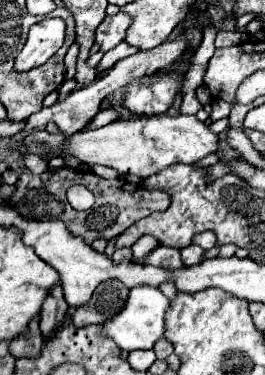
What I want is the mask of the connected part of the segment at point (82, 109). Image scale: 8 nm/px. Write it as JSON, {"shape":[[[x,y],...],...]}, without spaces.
{"shape":[[[178,35],[174,39],[168,39],[164,41],[164,45],[158,45],[154,49],[144,49],[144,51],[138,51],[136,55],[130,55],[122,61],[118,61],[112,69],[108,69],[106,73],[102,73],[98,79],[94,79],[90,85],[84,85],[84,87],[78,87],[76,91],[72,91],[64,101],[58,101],[54,103],[50,109],[40,109],[38,113],[30,115],[26,119],[26,133],[32,133],[34,129],[42,129],[46,127],[48,121],[54,121],[58,125],[58,129],[64,133],[65,137],[70,137],[72,133],[76,131],[82,131],[86,127],[86,123],[98,113],[100,109],[100,103],[112,95],[114,91],[122,89],[124,85],[128,85],[130,81],[136,81],[140,77],[146,77],[146,75],[154,75],[156,71],[160,69],[166,69],[172,65],[172,61],[176,61],[184,51],[188,49],[188,39],[184,35]]]}

